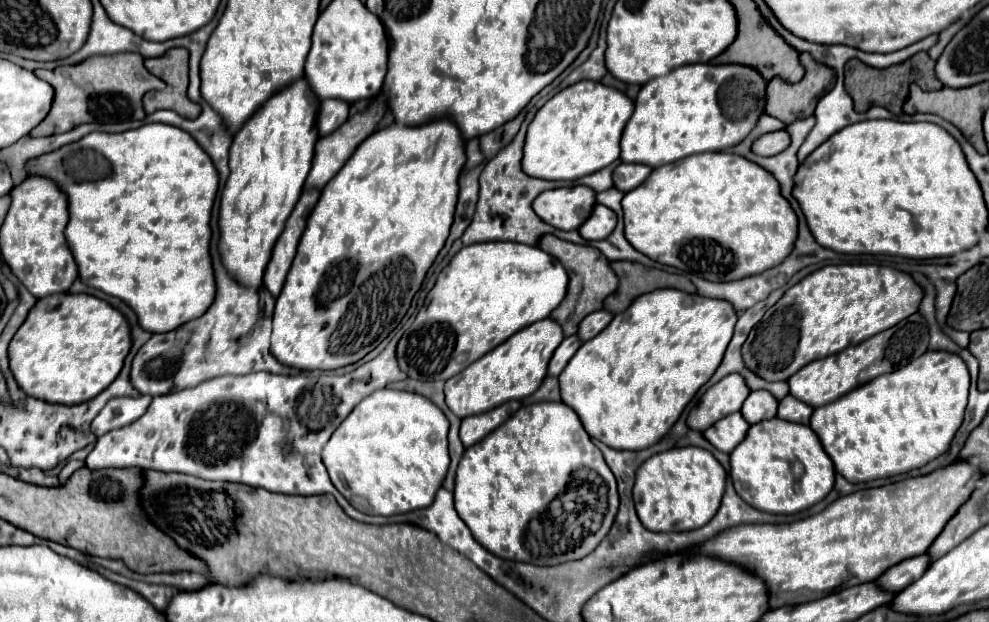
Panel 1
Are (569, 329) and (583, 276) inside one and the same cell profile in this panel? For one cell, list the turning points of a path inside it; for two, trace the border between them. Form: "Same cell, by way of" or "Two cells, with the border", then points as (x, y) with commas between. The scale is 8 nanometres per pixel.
Same cell, by way of (571, 322), (584, 296)

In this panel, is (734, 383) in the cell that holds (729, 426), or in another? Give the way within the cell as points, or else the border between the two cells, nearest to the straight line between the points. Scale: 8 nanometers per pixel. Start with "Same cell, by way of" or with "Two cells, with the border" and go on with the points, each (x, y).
Two cells, with the border (703, 432), (706, 431), (706, 429), (709, 429), (712, 425), (715, 425), (720, 419), (723, 419), (724, 417), (731, 415), (732, 413), (741, 412)

